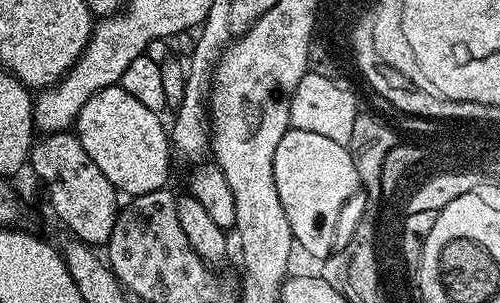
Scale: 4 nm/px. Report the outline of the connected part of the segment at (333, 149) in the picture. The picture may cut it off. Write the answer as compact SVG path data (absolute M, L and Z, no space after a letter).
M290 128L281 143L277 143L273 175L277 183L277 195L281 195L281 207L285 207L296 246L300 250L303 248L311 257L330 257L337 249L335 240L339 237L339 216L355 189L357 193L360 188L350 148L316 131Z

